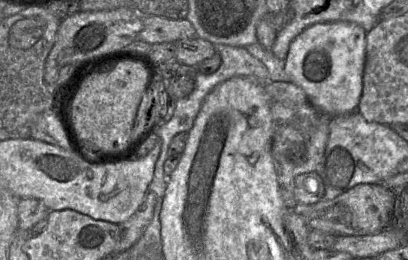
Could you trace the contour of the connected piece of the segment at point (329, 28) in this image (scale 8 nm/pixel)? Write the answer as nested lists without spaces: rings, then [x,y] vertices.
[[[353,22],[317,23],[306,28],[290,43],[285,59],[285,70],[290,82],[303,89],[310,102],[329,117],[349,114],[358,108],[363,90],[366,34],[361,26]]]

